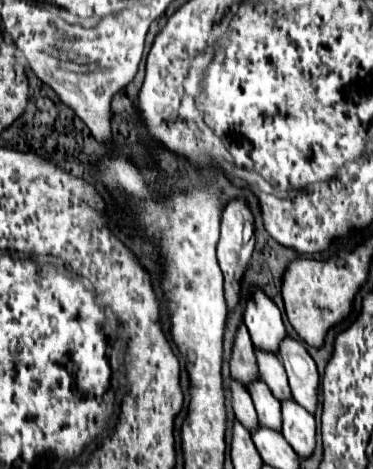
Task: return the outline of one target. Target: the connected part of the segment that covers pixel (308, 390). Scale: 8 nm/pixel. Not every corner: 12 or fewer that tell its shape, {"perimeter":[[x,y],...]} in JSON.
{"perimeter":[[285,336],[279,360],[293,398],[313,414],[319,374],[299,340]]}

